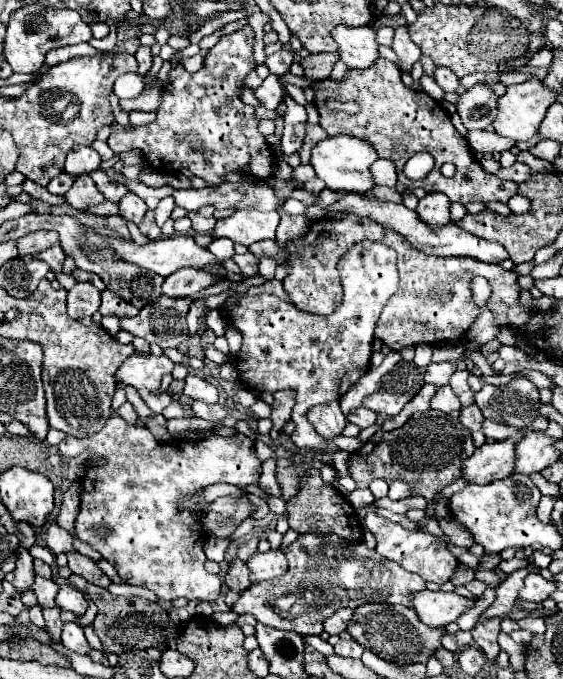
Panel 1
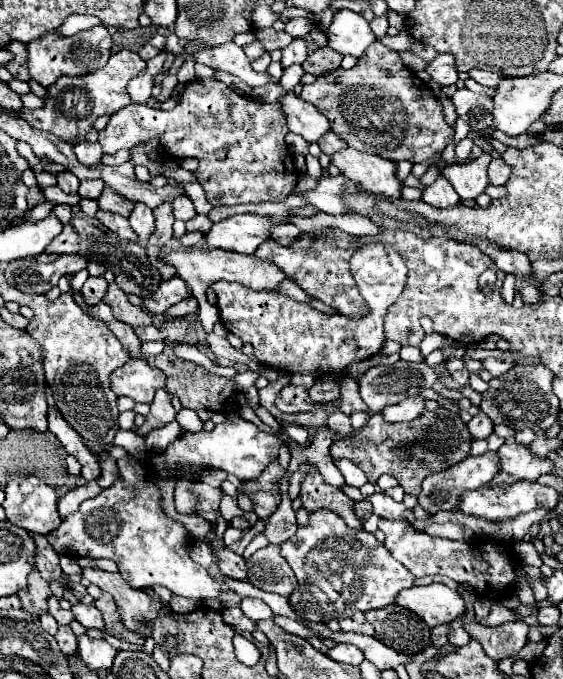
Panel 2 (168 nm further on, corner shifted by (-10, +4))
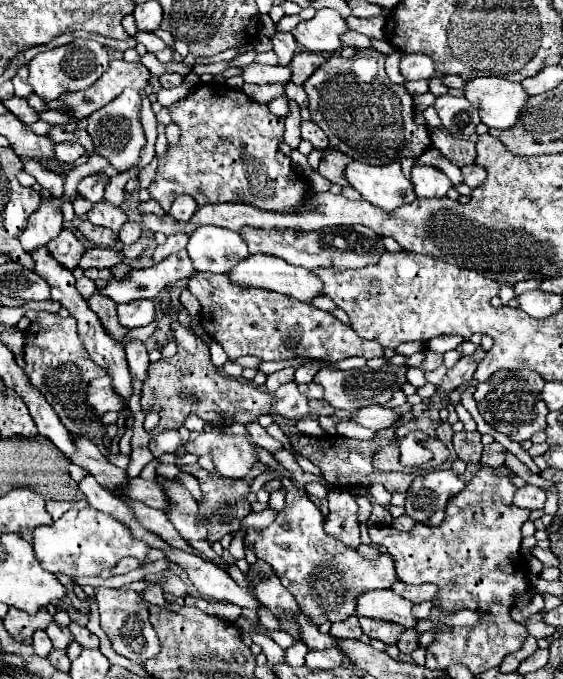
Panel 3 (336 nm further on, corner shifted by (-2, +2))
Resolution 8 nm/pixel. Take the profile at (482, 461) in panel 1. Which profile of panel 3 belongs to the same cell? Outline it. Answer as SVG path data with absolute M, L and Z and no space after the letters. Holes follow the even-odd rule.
M452 470L416 476L406 492L406 514L416 522L428 522L428 518L438 508L446 508L446 502L464 486L466 484Z

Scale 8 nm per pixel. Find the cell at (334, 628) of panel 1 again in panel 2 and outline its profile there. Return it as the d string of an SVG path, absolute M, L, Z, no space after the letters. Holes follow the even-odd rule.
M356 612L354 616L342 618L342 620L338 620L338 622L340 622L340 626L342 626L344 632L358 632L358 634L368 634L368 636L374 634L374 628L366 622L364 612Z

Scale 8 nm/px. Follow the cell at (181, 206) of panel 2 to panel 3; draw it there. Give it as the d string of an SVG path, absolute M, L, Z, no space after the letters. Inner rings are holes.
M180 196L174 204L172 204L172 210L170 210L170 216L174 216L176 220L182 220L182 222L186 222L186 220L190 220L192 218L192 214L196 212L196 208L198 208L198 204L196 204L196 200L192 198L192 196Z

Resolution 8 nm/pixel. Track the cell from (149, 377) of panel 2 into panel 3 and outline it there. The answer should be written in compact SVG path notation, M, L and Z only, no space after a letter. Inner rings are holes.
M102 376L92 380L92 384L88 384L88 392L86 392L86 404L96 412L96 416L104 416L110 410L122 412L124 404L120 400L120 396L116 396L114 388L112 388L112 380L110 376Z

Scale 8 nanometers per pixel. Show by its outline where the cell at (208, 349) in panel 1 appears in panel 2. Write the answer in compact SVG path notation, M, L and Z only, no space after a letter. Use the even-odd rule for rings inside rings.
M164 246L164 250L160 252L160 262L168 264L168 266L174 266L176 274L180 278L184 278L186 284L190 286L192 296L196 296L196 300L198 300L199 319L207 334L213 332L214 325L220 320L218 308L215 305L210 305L206 298L206 290L212 286L212 282L228 280L228 282L244 284L252 290L276 290L278 282L288 278L272 262L258 260L254 256L232 254L232 252L226 252L226 250L206 250L206 246L204 248L186 248L186 246L168 248L168 246Z

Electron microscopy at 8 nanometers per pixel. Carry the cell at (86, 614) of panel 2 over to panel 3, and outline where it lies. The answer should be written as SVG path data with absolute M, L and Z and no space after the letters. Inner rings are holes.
M70 624L68 626L70 628L70 632L74 634L74 638L76 638L76 642L82 646L82 648L98 648L98 638L94 636L94 634L90 634L84 626L78 626L78 624Z

